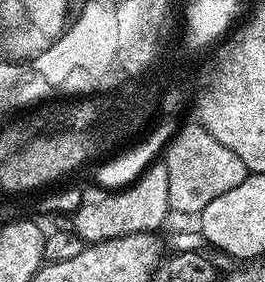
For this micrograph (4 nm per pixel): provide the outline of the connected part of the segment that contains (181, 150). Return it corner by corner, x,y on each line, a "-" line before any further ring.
198,123
180,124
175,136
165,149
165,168
167,171
167,186
169,187
169,203
174,212
202,213
217,195
225,195
225,191
233,191
237,183
241,183
249,175
249,170
237,155
225,143
217,143
209,131

